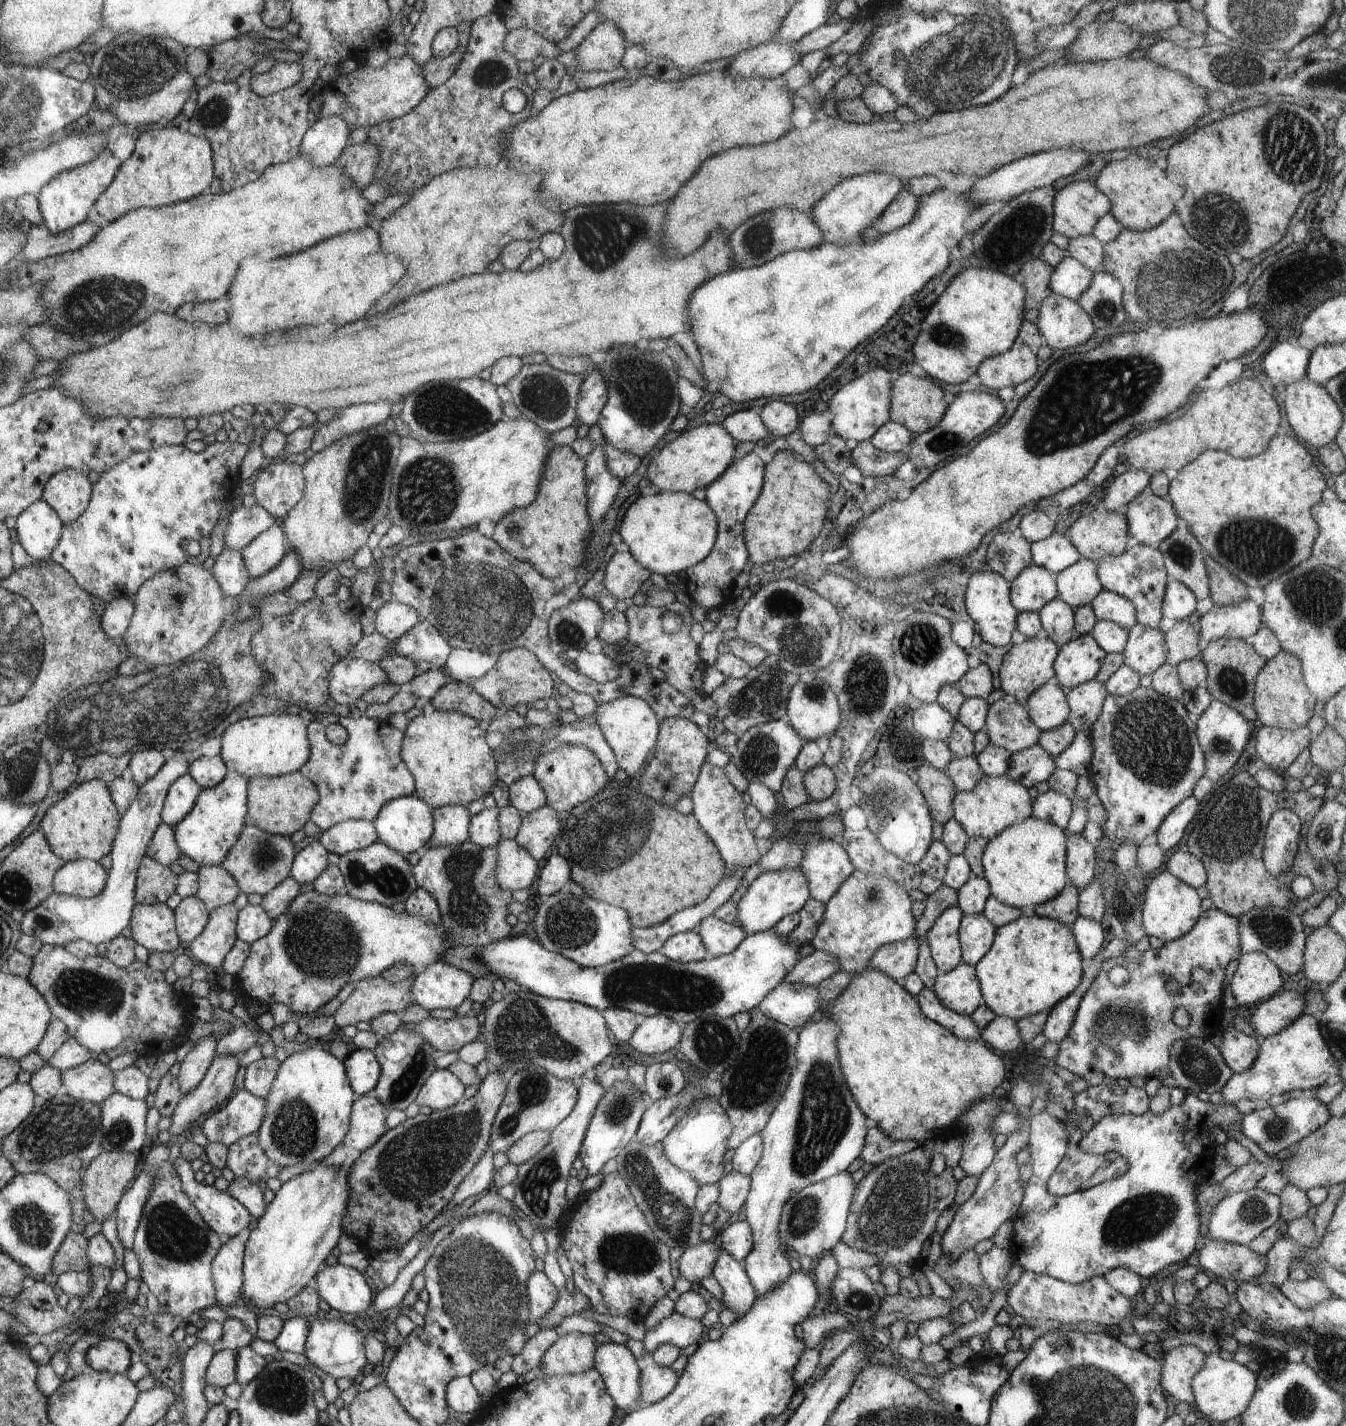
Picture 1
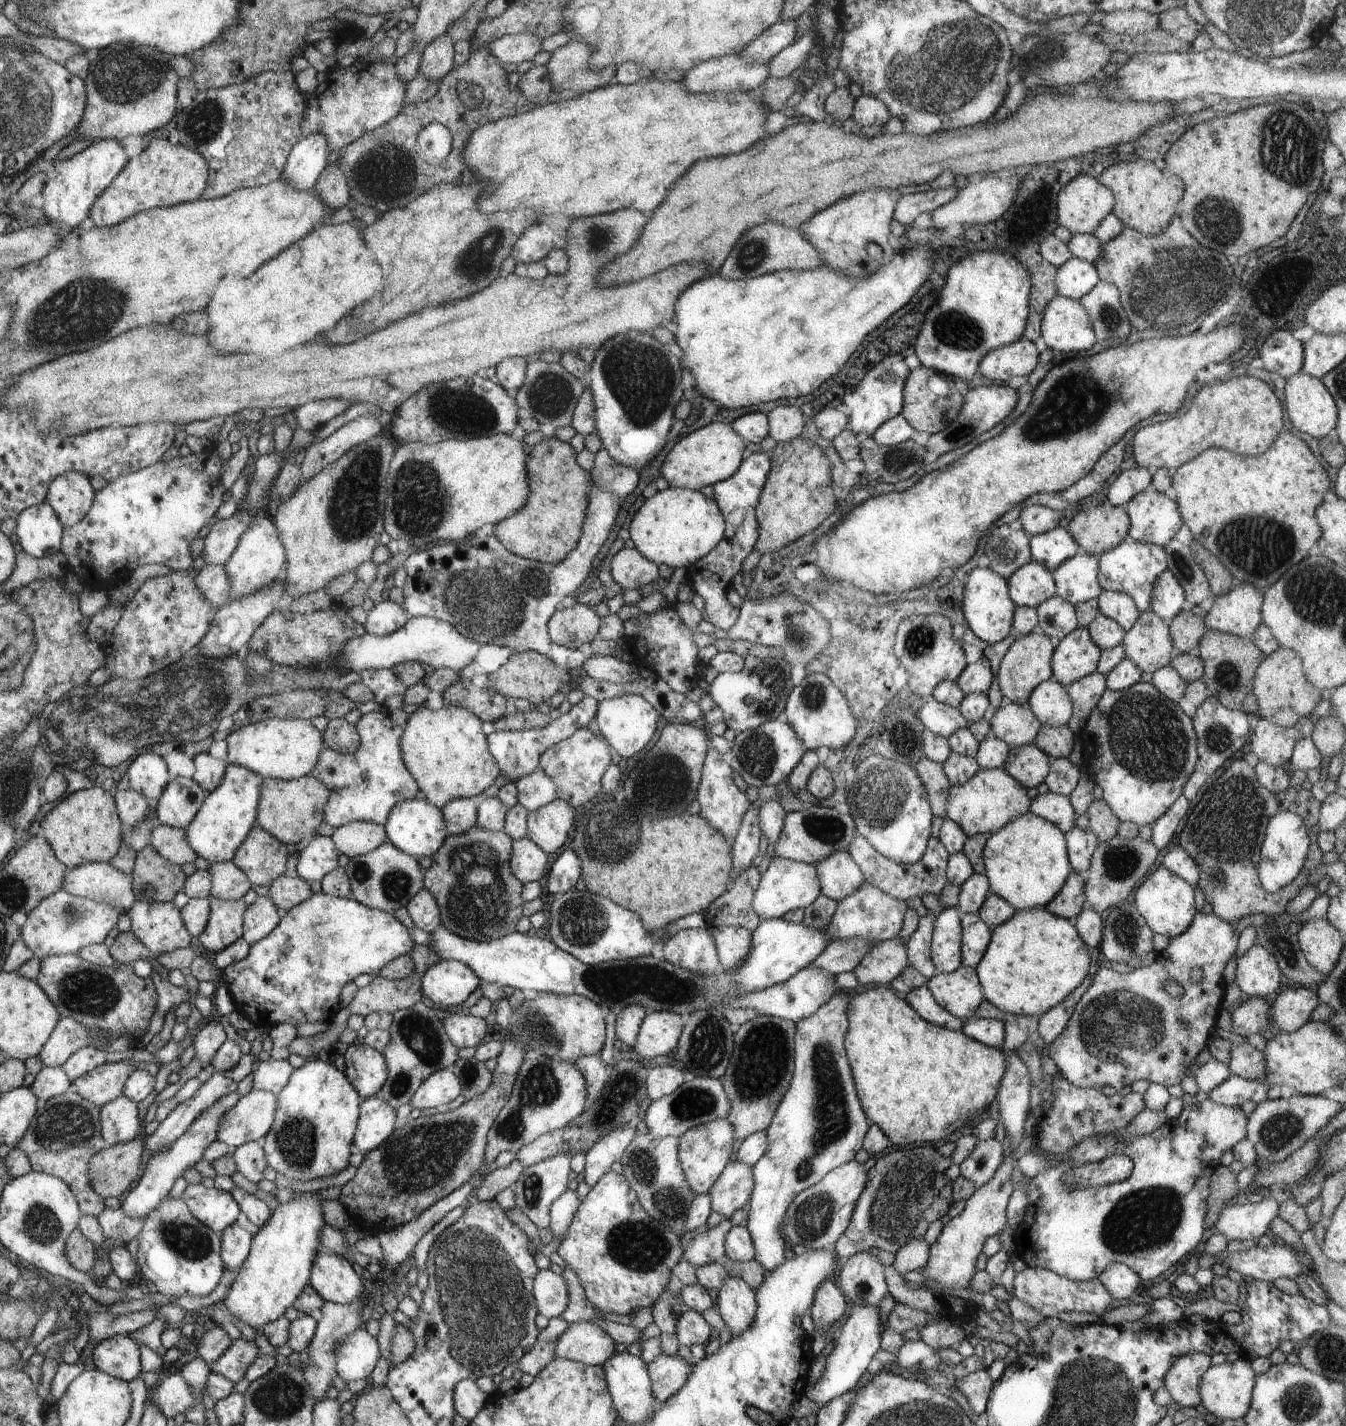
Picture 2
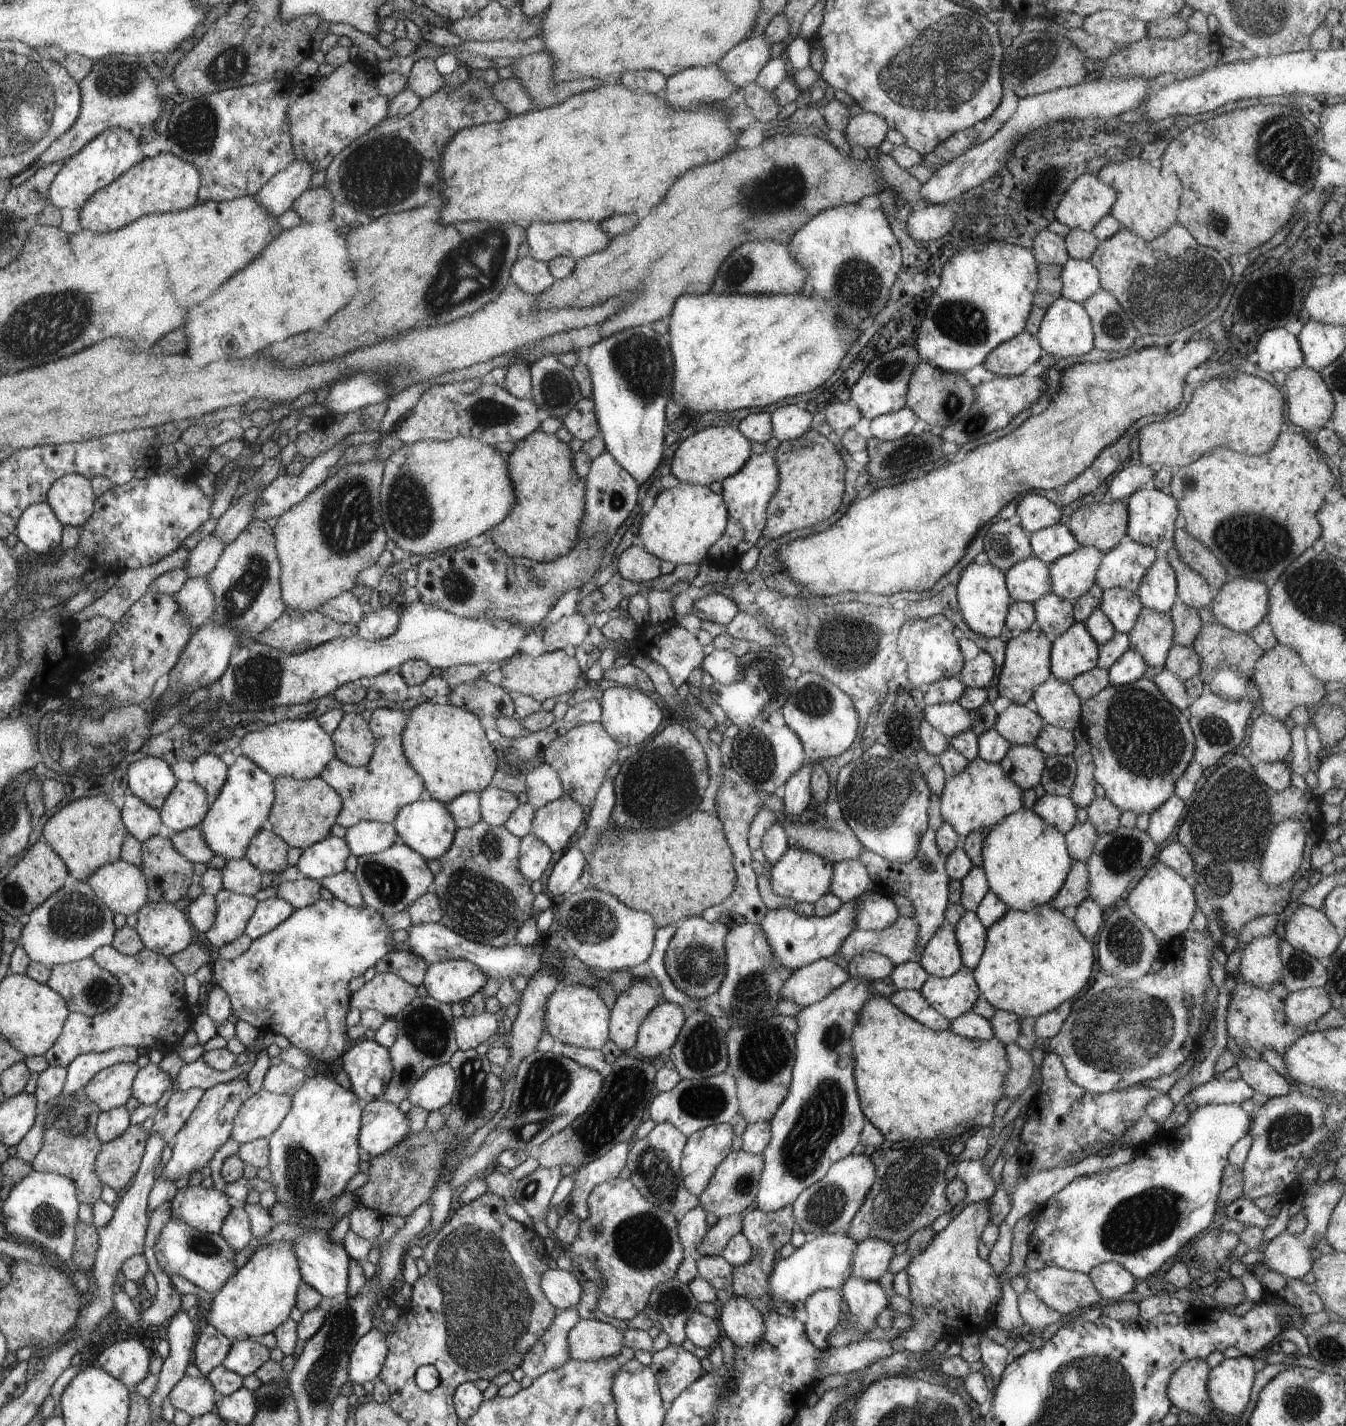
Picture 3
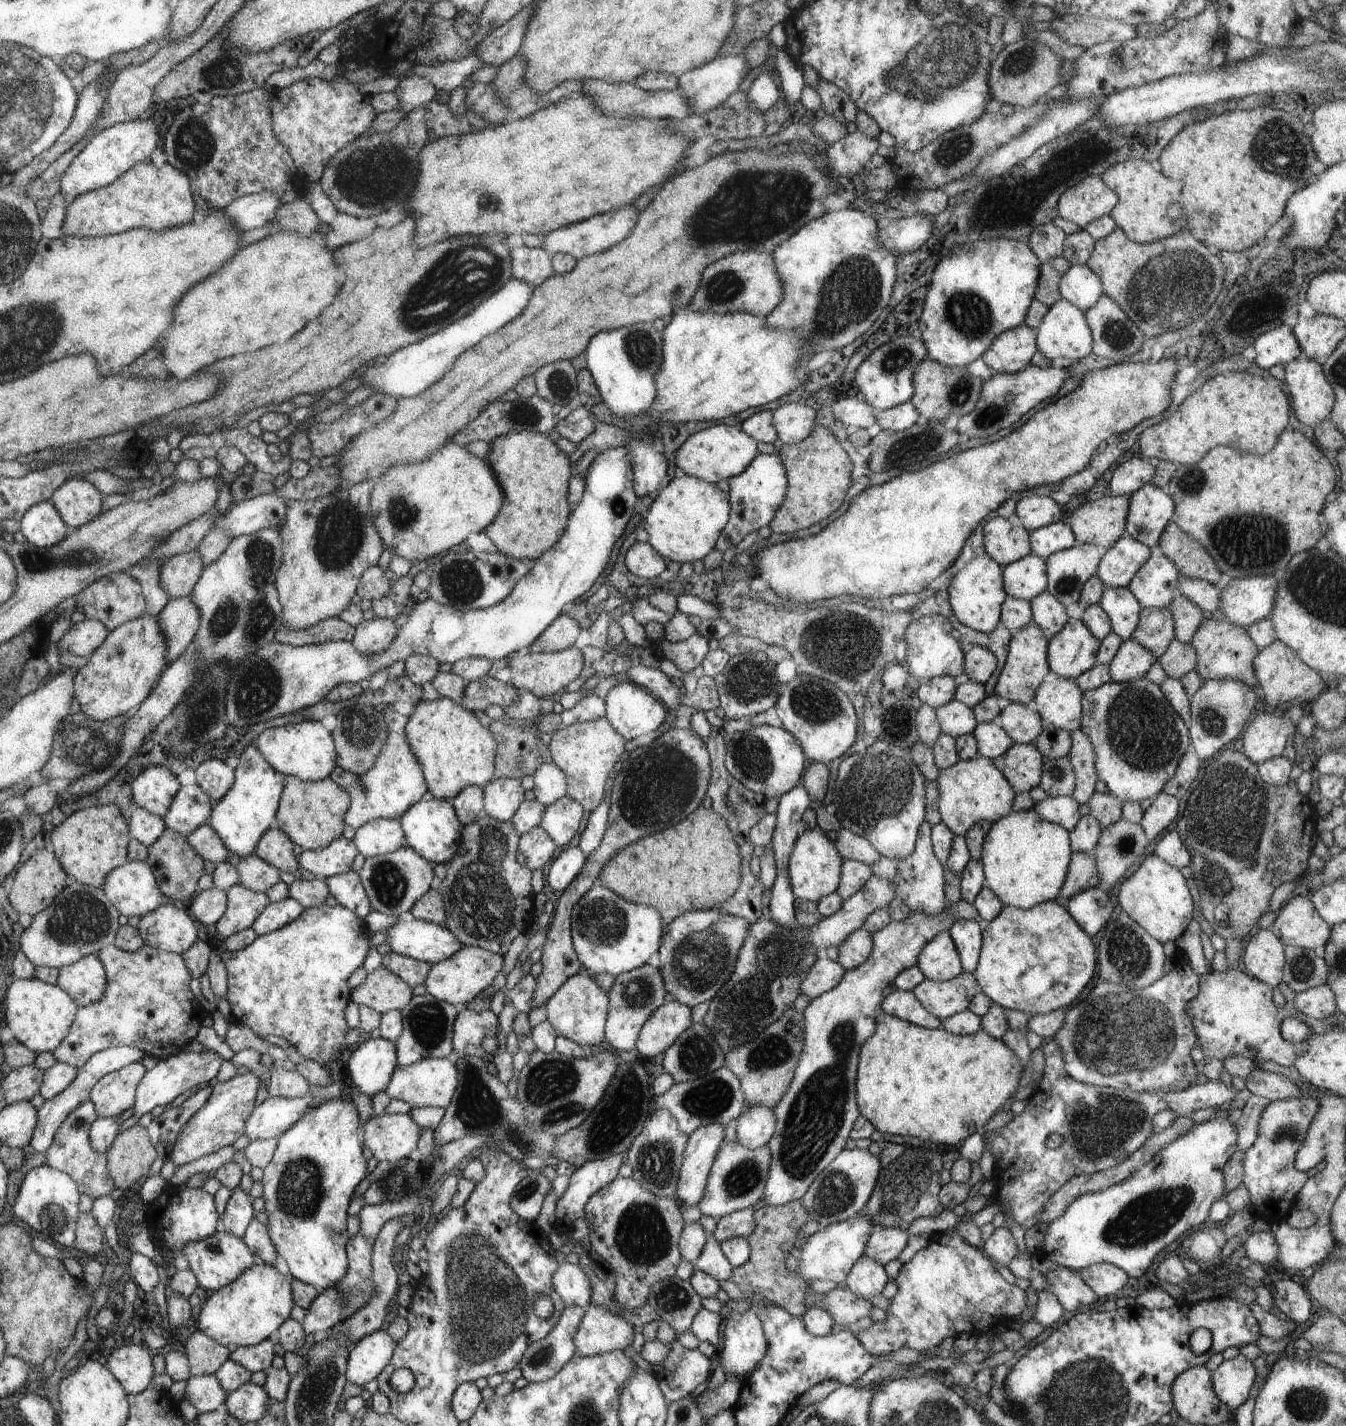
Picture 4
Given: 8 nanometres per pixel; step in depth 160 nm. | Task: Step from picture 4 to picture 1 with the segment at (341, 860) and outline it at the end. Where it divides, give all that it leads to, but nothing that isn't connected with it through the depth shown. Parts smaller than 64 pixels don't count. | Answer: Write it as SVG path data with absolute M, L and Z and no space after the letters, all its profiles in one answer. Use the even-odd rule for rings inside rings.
M314 841L298 852L290 876L299 883L314 882L328 868L329 851L320 841Z

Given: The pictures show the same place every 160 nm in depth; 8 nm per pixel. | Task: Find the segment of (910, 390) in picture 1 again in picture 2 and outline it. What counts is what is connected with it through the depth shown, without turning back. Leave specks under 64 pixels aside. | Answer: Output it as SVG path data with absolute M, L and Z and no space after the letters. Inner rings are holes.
M918 366L910 370L903 388L903 417L920 432L937 433L943 431L951 422L954 422L962 406L964 397L952 378L938 373L925 366Z

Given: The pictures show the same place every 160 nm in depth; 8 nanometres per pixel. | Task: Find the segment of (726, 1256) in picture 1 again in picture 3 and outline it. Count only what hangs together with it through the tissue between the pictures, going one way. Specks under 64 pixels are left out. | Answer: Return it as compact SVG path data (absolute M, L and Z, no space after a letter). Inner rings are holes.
M732 1294L726 1304L718 1307L717 1321L731 1343L738 1349L754 1347L765 1333L765 1320L751 1300Z

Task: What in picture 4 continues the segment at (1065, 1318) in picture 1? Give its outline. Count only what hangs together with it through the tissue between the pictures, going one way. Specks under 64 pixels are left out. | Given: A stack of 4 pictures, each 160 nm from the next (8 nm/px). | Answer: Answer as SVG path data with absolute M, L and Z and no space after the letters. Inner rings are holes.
M1060 1267L1046 1274L1049 1288L1065 1310L1074 1312L1082 1306L1090 1306L1098 1299L1097 1294L1080 1278L1080 1275L1069 1268Z

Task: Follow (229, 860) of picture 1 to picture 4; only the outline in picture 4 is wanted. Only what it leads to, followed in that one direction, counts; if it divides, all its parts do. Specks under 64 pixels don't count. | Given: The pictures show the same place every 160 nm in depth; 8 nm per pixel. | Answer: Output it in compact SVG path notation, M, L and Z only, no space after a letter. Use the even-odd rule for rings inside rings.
M276 827L270 828L257 844L256 854L272 866L277 866L282 872L295 873L298 863L292 852L293 839Z

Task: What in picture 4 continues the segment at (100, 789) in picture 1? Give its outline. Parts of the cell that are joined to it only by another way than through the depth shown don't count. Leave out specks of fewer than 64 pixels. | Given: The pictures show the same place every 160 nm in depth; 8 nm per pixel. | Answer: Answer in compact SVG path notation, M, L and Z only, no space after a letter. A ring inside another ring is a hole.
M115 802L112 806L102 805L74 812L56 828L52 828L52 852L62 868L70 876L70 881L102 889L111 870L125 865L128 824L124 822Z

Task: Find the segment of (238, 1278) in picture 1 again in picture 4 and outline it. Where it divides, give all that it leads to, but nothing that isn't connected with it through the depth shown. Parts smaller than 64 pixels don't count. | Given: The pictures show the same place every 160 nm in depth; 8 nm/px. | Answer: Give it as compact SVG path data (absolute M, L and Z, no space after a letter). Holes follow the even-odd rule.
M240 1187L231 1190L222 1218L222 1230L240 1237L246 1232L249 1222L254 1218L253 1197Z

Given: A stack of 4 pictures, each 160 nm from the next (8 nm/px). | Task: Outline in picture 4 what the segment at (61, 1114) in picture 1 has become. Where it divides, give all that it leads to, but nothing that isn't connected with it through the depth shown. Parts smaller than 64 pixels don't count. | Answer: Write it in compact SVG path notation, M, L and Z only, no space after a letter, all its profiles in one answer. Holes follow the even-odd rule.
M90 1100L83 1102L65 1118L54 1137L53 1144L45 1150L47 1156L45 1164L54 1167L57 1171L65 1171L66 1174L71 1175L77 1181L81 1191L93 1199L110 1195L112 1190L116 1188L116 1183L109 1173L108 1154L94 1149L90 1138L92 1124L98 1117L94 1103Z

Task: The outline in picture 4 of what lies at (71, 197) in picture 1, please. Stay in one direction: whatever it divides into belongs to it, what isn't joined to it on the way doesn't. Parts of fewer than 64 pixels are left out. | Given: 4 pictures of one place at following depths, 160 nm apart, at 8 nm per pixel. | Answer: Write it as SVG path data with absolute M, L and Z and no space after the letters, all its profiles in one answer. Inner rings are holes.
M150 118L147 120L134 119L105 128L100 134L93 136L88 141L88 144L74 158L69 169L62 175L60 193L64 194L67 201L70 201L68 197L76 198L81 194L111 185L135 164L148 160L150 154L154 152L154 148L158 146L158 140L160 140L160 126Z

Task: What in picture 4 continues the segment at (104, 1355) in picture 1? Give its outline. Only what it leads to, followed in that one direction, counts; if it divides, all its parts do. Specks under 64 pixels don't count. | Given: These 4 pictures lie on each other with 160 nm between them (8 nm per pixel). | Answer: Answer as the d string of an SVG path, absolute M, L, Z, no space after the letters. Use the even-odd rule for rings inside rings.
M125 1344L114 1349L106 1366L121 1381L128 1395L137 1395L148 1389L154 1378L150 1352L142 1345Z

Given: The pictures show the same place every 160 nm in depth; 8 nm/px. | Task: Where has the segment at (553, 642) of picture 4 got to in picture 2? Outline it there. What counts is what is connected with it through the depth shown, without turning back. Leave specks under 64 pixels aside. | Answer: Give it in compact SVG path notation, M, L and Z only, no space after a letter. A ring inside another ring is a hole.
M576 603L573 608L558 610L549 620L553 641L572 650L591 643L599 633L598 628L601 628L598 614L582 603Z

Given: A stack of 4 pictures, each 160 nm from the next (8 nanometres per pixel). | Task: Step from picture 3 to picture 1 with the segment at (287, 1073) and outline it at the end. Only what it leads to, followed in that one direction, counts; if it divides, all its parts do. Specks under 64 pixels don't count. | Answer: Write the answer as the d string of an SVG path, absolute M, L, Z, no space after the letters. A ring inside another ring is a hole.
M262 1057L246 1067L244 1086L246 1091L265 1099L270 1092L272 1083L277 1077L281 1062L274 1057Z

